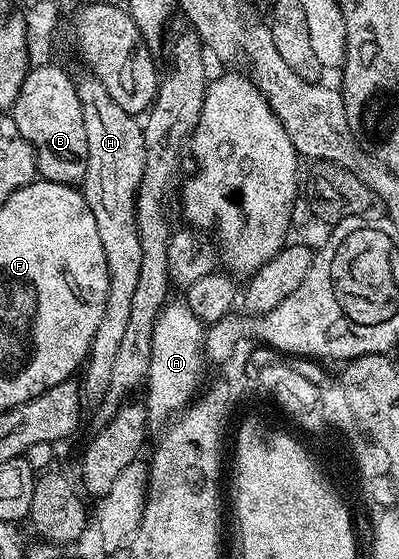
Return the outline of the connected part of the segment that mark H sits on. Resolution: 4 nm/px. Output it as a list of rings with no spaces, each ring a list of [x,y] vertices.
[[[91,73],[85,76],[85,79],[75,80],[78,101],[82,105],[82,121],[86,125],[86,173],[82,190],[90,213],[94,213],[94,225],[98,225],[98,237],[102,237],[102,249],[106,253],[108,300],[102,321],[98,321],[98,333],[94,333],[94,341],[82,367],[82,391],[87,398],[89,395],[93,401],[99,401],[107,393],[110,377],[114,373],[114,357],[118,357],[118,345],[122,345],[122,336],[126,334],[126,321],[130,321],[130,301],[134,301],[138,269],[142,269],[142,245],[136,228],[136,191],[140,188],[144,172],[144,129],[137,116],[126,113],[126,109],[122,109],[122,105],[118,105],[118,101],[106,93],[106,85],[102,85],[100,79]]]

